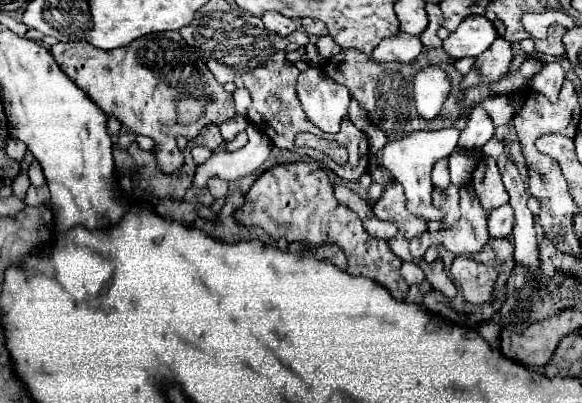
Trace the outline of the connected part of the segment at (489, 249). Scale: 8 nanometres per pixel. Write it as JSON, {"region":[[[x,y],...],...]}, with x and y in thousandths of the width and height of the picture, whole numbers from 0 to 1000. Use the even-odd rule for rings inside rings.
{"region":[[[842,593],[835,603],[835,613],[825,623],[828,653],[842,658],[856,672],[856,692],[852,692],[852,712],[849,712],[849,732],[863,727],[859,712],[866,712],[866,697],[876,687],[880,667],[883,667],[883,643],[880,643],[880,623],[883,608],[876,593]]]}

